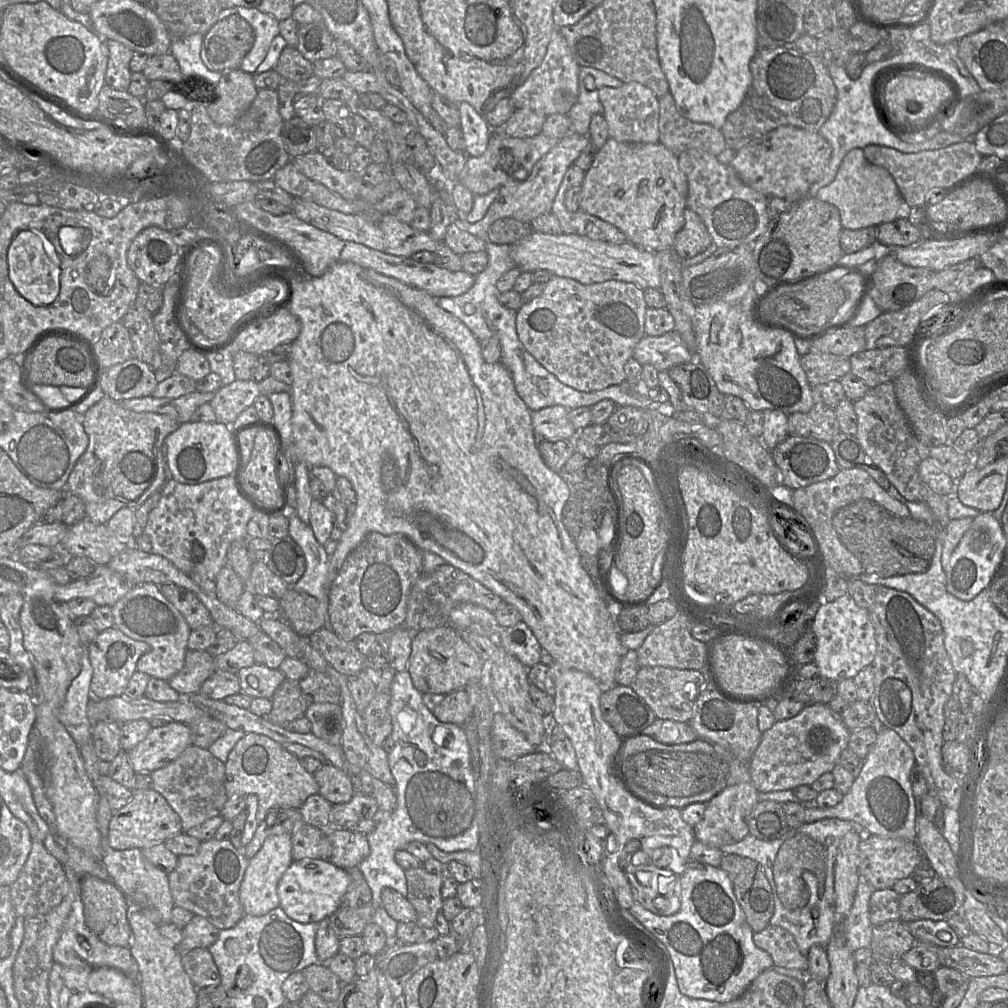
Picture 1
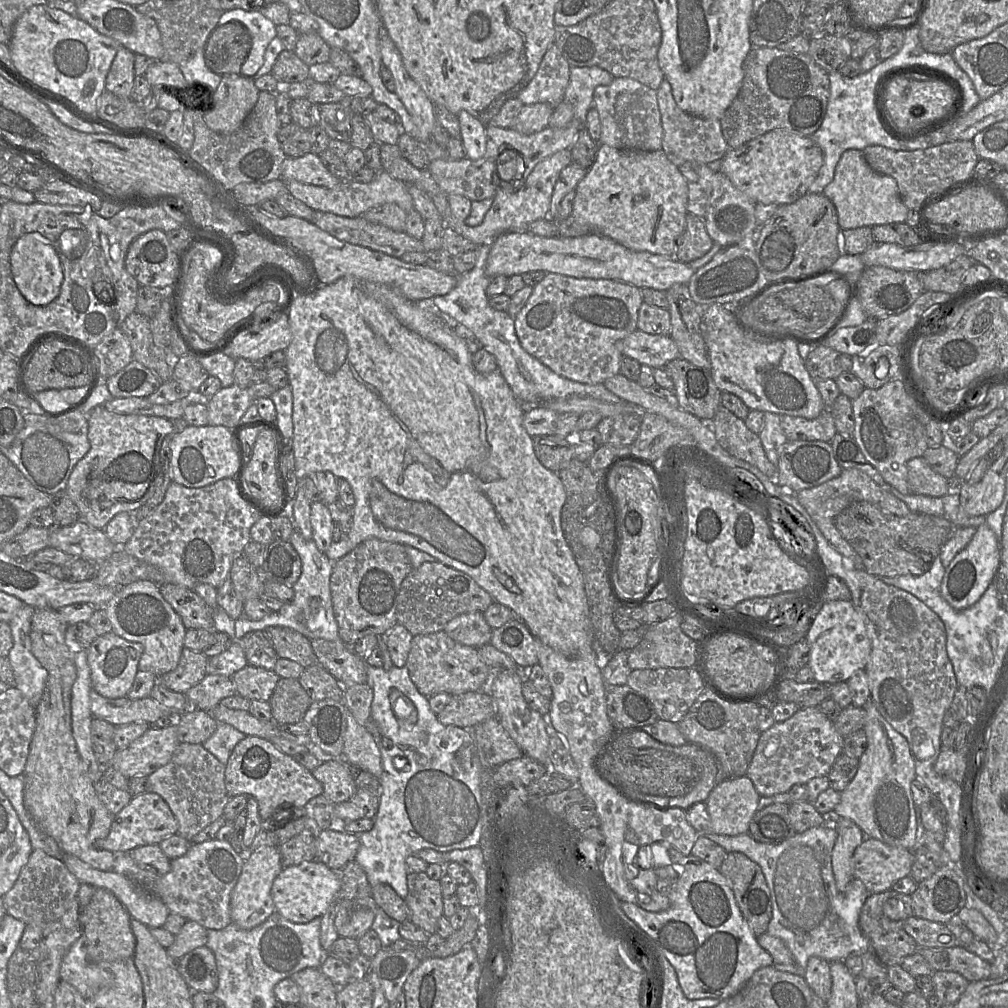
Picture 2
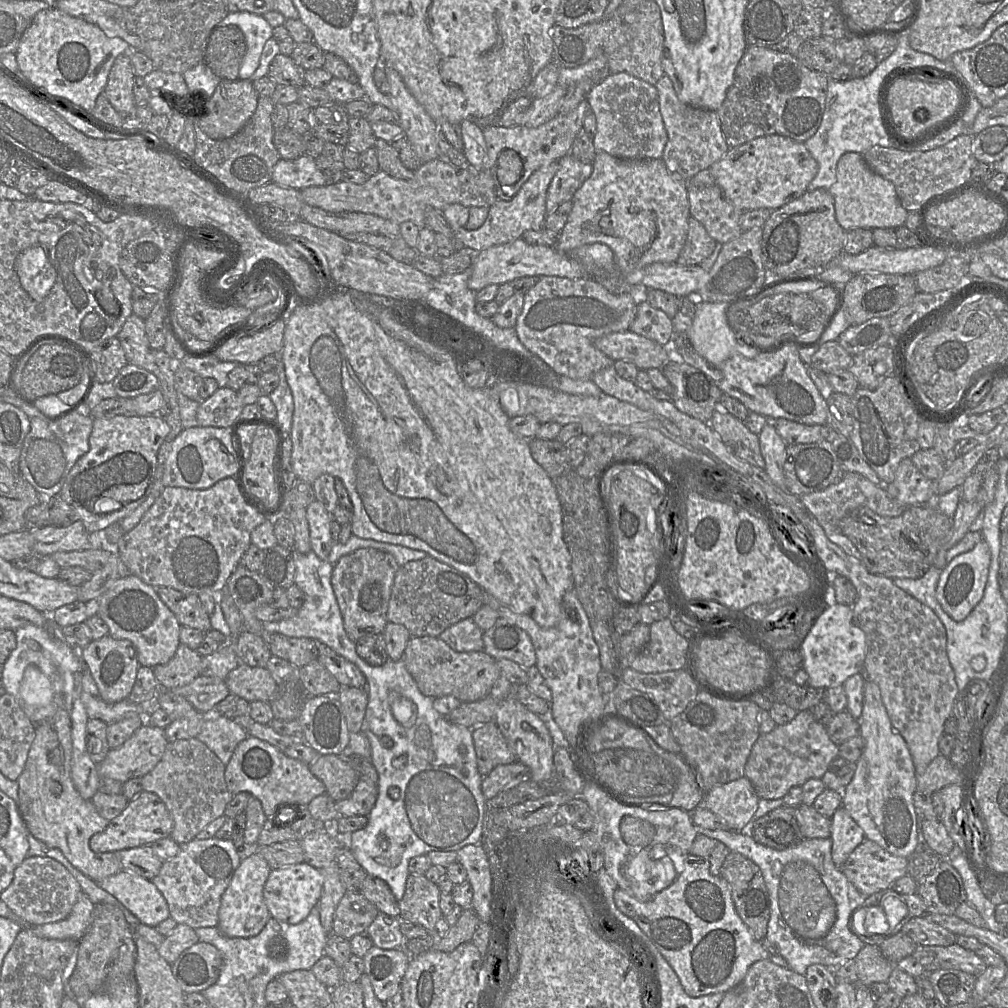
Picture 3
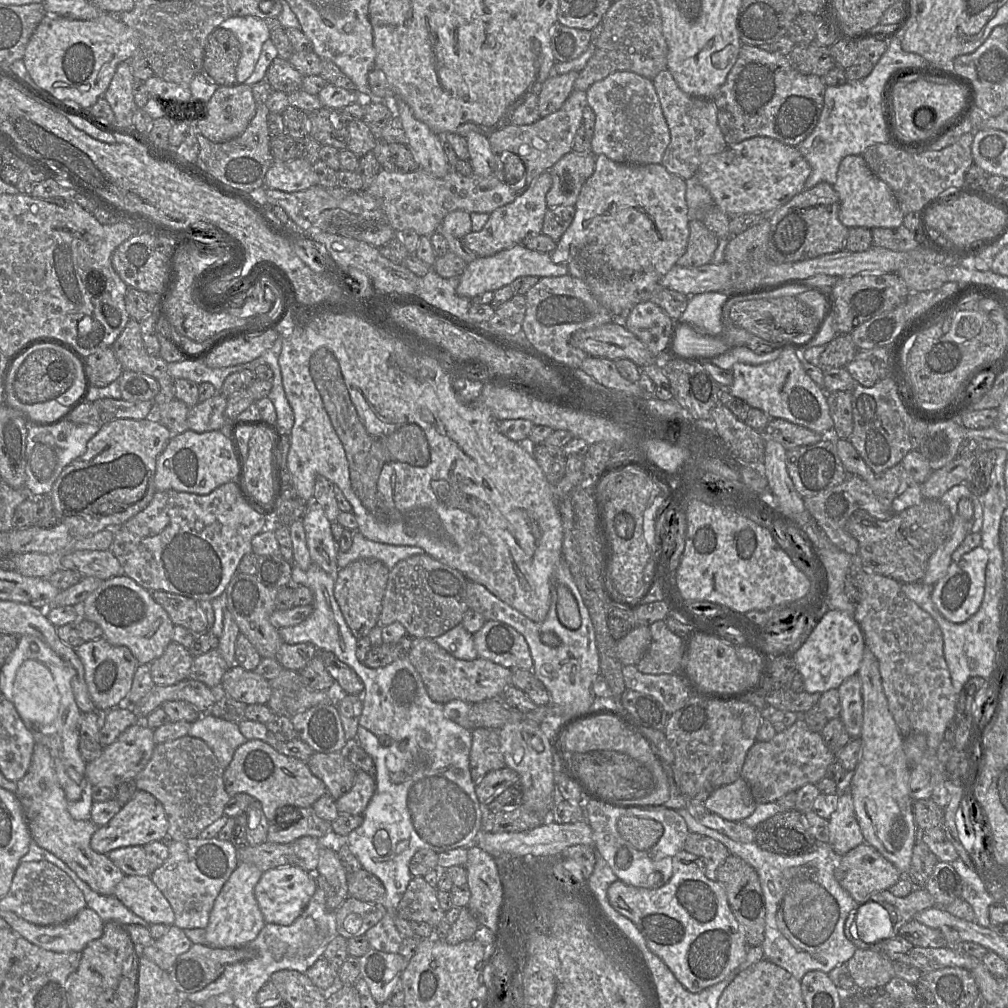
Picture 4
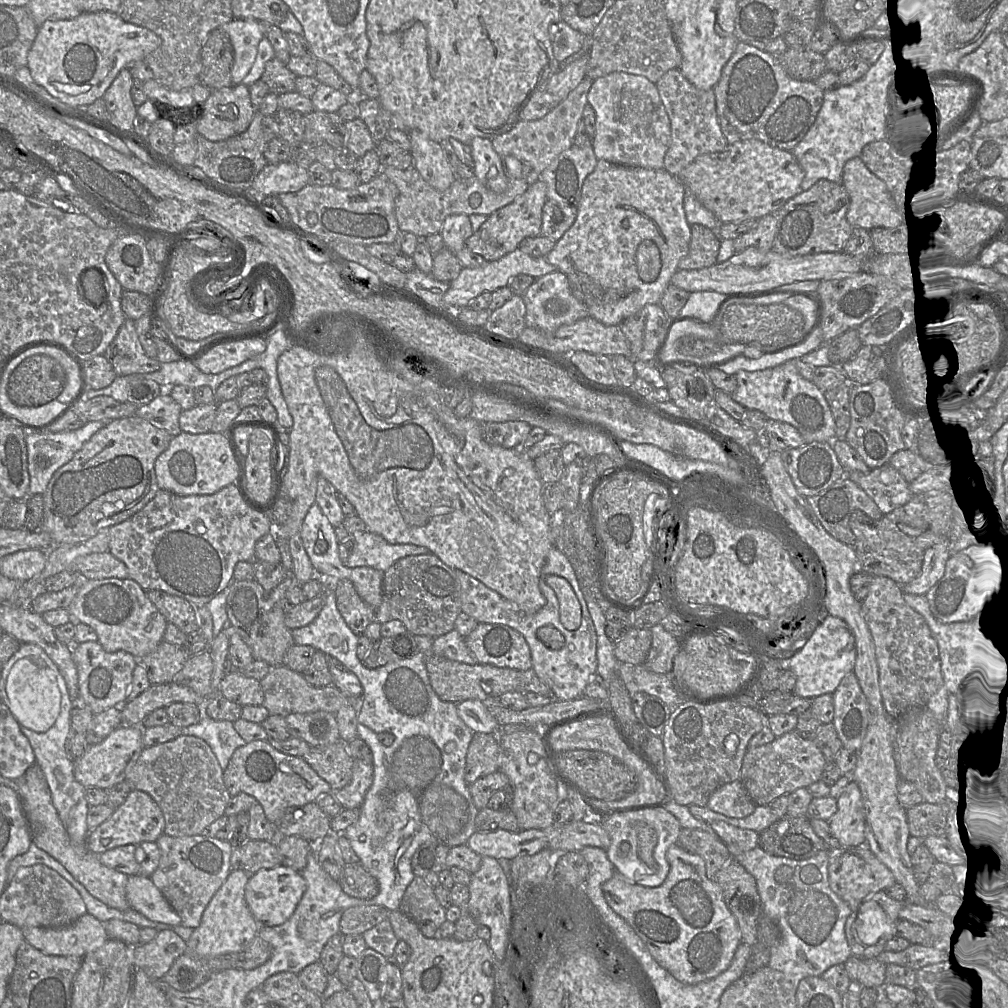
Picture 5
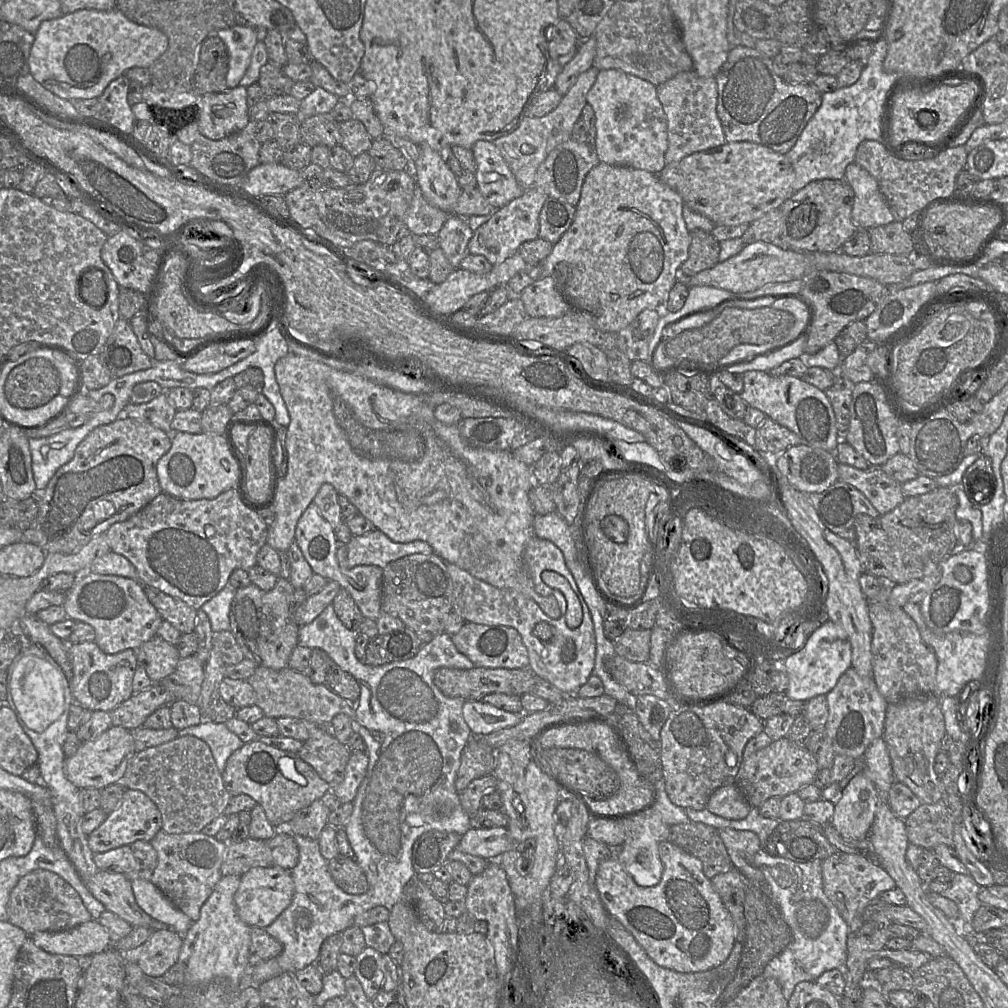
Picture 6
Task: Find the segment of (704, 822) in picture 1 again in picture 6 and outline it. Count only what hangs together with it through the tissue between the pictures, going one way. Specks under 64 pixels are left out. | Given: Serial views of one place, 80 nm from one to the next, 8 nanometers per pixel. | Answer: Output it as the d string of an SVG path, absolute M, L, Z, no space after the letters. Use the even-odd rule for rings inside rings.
M735 784L718 788L708 799L706 808L711 813L730 820L747 817L752 806Z

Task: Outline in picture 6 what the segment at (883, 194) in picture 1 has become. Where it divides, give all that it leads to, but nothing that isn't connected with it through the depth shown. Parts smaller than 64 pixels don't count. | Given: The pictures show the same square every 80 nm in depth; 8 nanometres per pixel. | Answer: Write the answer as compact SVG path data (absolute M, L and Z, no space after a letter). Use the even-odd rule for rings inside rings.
M852 162L844 180L854 191L851 218L858 228L868 230L895 221L876 179L866 169Z

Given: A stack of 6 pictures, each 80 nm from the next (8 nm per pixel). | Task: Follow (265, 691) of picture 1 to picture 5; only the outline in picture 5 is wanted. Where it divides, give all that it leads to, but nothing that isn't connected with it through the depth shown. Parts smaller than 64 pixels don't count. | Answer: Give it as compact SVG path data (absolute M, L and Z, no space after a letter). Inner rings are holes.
M233 669L220 682L218 692L241 706L262 705L264 694L260 681Z

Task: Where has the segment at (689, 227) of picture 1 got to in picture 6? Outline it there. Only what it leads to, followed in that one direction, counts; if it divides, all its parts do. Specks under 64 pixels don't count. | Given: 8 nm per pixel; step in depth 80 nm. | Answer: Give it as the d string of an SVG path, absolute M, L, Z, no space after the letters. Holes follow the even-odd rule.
M696 229L690 235L689 255L680 267L680 277L691 277L719 262L720 242L710 232Z

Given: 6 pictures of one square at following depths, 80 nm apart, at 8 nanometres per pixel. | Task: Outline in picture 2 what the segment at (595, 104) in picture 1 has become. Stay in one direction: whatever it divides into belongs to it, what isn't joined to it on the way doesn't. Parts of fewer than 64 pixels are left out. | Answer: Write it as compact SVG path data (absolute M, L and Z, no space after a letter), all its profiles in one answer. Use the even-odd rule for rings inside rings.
M570 67L569 83L564 102L573 106L574 119L585 126L588 111L594 107L593 93L599 85L609 85L614 76L597 67Z

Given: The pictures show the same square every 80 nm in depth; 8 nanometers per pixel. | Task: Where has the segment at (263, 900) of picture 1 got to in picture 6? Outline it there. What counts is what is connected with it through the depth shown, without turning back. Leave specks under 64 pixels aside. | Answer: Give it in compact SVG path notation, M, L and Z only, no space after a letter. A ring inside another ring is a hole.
M239 875L222 876L203 904L200 918L184 934L177 962L183 966L185 987L205 986L215 979L239 982L248 971L251 927L240 919L234 902L240 881Z

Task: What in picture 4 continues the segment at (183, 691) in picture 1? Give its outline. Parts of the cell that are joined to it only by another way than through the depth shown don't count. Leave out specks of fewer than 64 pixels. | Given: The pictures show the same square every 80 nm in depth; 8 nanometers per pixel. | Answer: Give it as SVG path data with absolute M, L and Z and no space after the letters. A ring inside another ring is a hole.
M172 641L164 653L149 664L153 682L169 686L187 679L193 660L194 656L188 648Z

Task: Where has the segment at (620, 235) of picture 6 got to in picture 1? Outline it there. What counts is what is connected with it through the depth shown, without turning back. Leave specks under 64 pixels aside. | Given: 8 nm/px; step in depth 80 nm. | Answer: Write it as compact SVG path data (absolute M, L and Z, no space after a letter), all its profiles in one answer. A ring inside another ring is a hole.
M609 137L585 172L581 187L579 210L614 225L626 235L630 243L640 248L652 252L673 249L674 238L684 225L688 184L677 156L663 144L622 143Z

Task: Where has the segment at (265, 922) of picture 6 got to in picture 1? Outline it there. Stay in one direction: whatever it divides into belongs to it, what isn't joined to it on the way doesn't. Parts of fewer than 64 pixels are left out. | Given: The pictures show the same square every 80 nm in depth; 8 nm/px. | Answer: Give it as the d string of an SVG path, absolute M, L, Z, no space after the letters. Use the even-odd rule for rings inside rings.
M321 858L294 860L278 883L279 907L289 918L299 923L319 923L338 910L348 885L348 870L337 867L327 860Z

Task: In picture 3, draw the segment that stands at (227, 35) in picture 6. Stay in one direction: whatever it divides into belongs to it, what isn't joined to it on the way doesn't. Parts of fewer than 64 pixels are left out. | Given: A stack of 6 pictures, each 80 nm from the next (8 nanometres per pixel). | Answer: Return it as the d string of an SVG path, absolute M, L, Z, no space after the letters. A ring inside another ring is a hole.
M229 12L217 26L237 25L245 35L247 50L240 66L239 79L249 79L260 63L265 43L273 36L273 27L262 15Z

